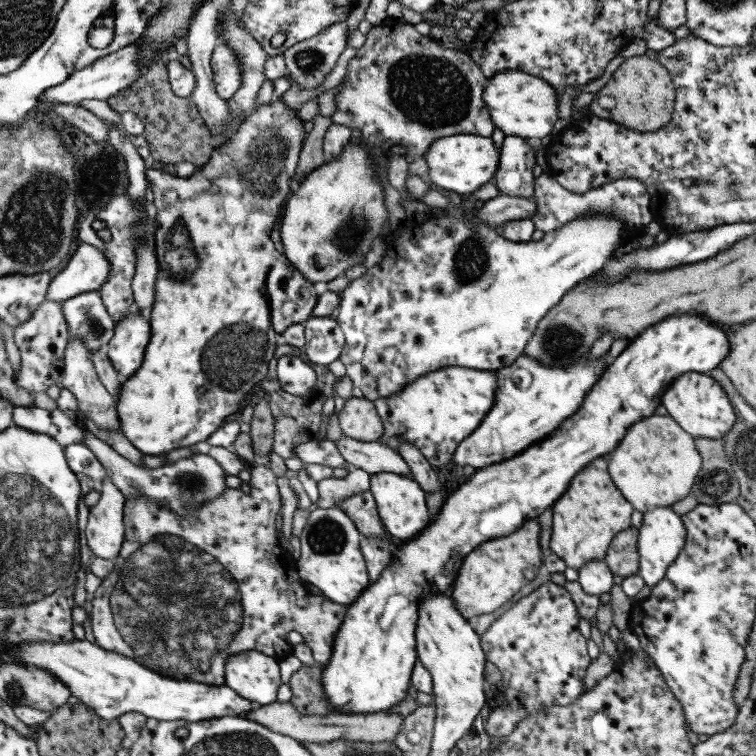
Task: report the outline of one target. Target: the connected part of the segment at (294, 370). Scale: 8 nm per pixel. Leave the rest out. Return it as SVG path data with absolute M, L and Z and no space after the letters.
M290 354L277 360L276 376L281 390L293 396L305 394L316 381L316 374L310 365Z

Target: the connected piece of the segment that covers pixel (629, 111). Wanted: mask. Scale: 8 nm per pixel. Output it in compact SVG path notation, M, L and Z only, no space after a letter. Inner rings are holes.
M646 53L644 55L631 56L624 58L621 64L617 66L615 72L611 74L607 83L601 87L596 97L592 100L588 106L590 114L595 115L602 119L607 119L619 124L625 130L633 132L655 132L659 128L663 128L665 124L671 120L671 115L674 106L674 87L672 86L671 78L663 68L659 61L653 56L653 54ZM609 96L615 101L615 106L611 110L605 110L601 108L597 103L596 97Z

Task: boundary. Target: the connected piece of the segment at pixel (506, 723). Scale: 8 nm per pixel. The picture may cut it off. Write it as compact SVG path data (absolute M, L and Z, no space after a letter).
M548 580L530 594L517 600L478 636L486 660L493 663L501 673L503 696L505 696L505 702L509 702L509 706L505 704L505 710L499 716L493 716L493 712L489 710L483 727L490 738L501 736L502 740L506 741L506 736L519 721L522 721L523 717L544 713L550 706L571 704L585 692L583 678L585 678L584 674L590 659L585 648L586 639L577 629L579 619L575 604L570 600L569 594L563 587Z

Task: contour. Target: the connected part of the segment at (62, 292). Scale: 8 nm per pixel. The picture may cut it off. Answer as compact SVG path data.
M78 243L66 266L49 281L45 299L62 302L82 292L96 291L109 271L103 252L90 244Z

